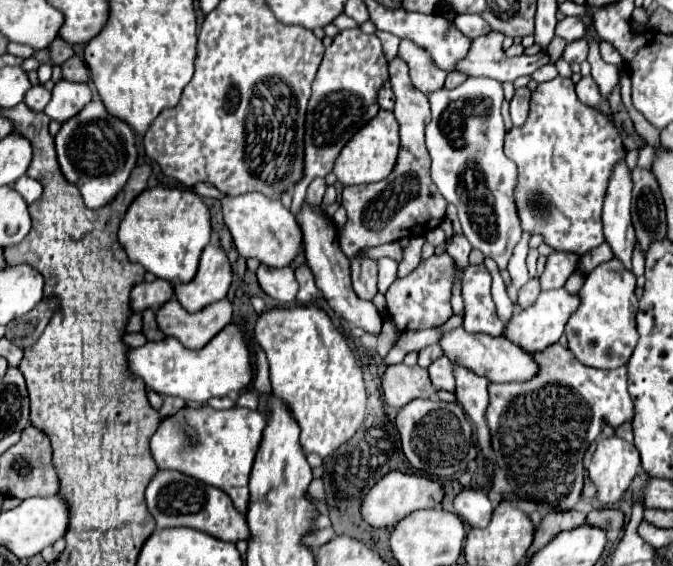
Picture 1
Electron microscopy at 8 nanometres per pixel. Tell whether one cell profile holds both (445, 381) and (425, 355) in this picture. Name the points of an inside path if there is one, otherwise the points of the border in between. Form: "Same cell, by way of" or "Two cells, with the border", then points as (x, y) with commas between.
Two cells, with the border (428, 369), (428, 367), (435, 360), (437, 360), (437, 358), (440, 358), (444, 355)

